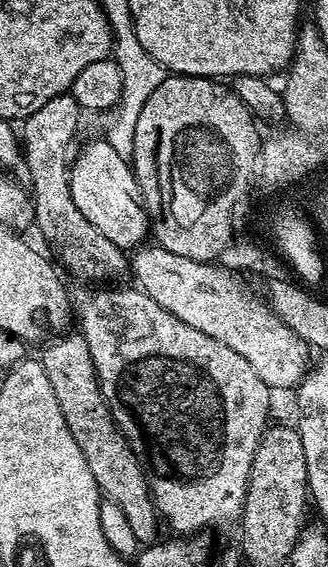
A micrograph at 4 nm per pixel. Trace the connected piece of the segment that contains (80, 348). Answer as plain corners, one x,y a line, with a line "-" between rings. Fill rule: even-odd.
81,333
70,334
59,334
50,344
47,342
41,348
42,368
44,373
48,373
48,381
56,393
56,401
60,401
60,413
64,413
68,429
72,429
72,437
76,437
76,445
80,445
80,453
84,453
84,461
88,461
92,477
96,477
99,492
109,502
124,509
124,517
128,517
128,525
132,525
132,533
136,533
139,544
153,544
159,538
160,516
150,498
145,470
114,420
110,418
110,410
106,408
102,393
98,390
96,369
84,337

